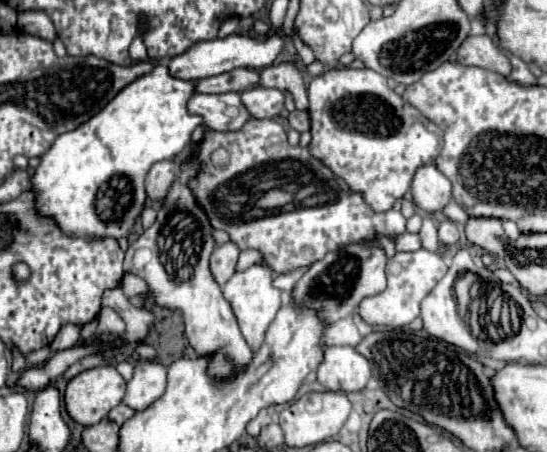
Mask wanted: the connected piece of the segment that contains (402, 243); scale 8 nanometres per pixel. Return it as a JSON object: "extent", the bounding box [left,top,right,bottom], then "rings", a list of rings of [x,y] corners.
{"extent":[395,234,421,252],"rings":[[[401,234],[397,236],[395,240],[395,246],[399,252],[413,252],[413,250],[419,250],[421,248],[421,240],[419,240],[419,234]]]}

